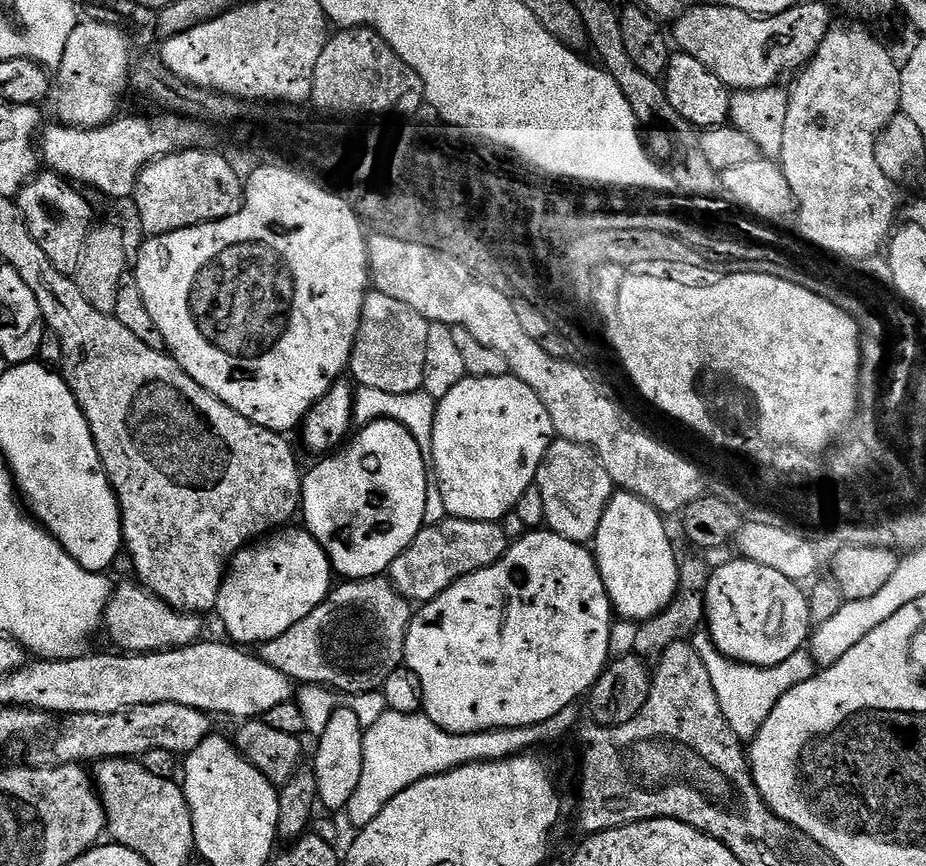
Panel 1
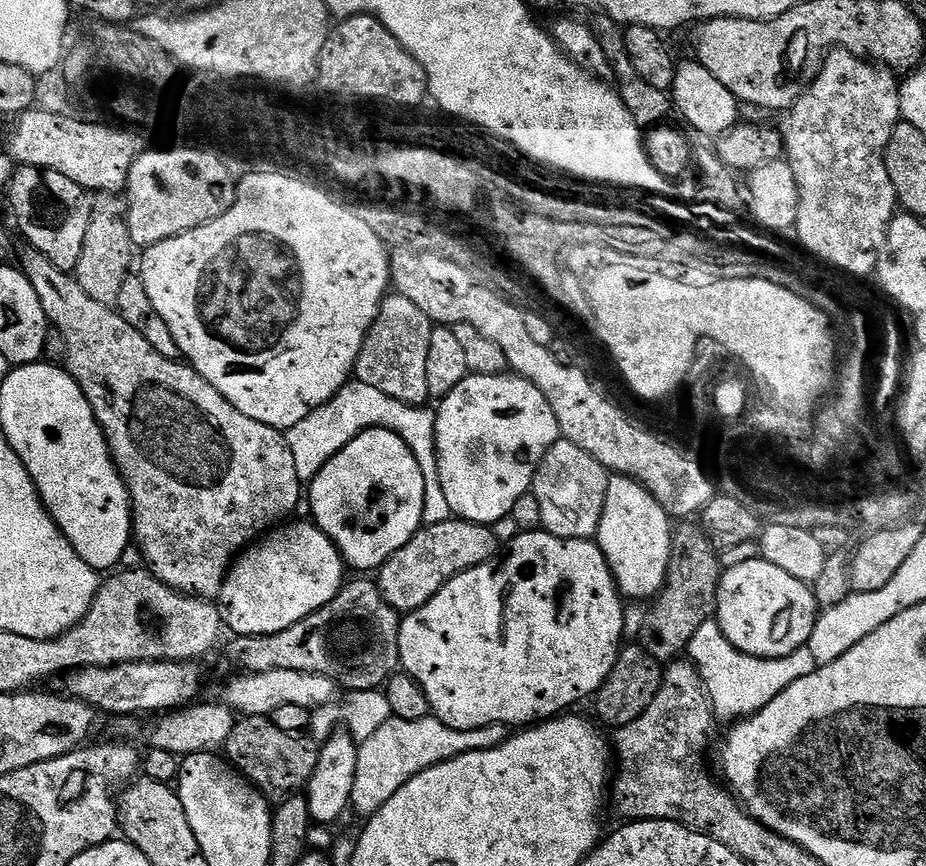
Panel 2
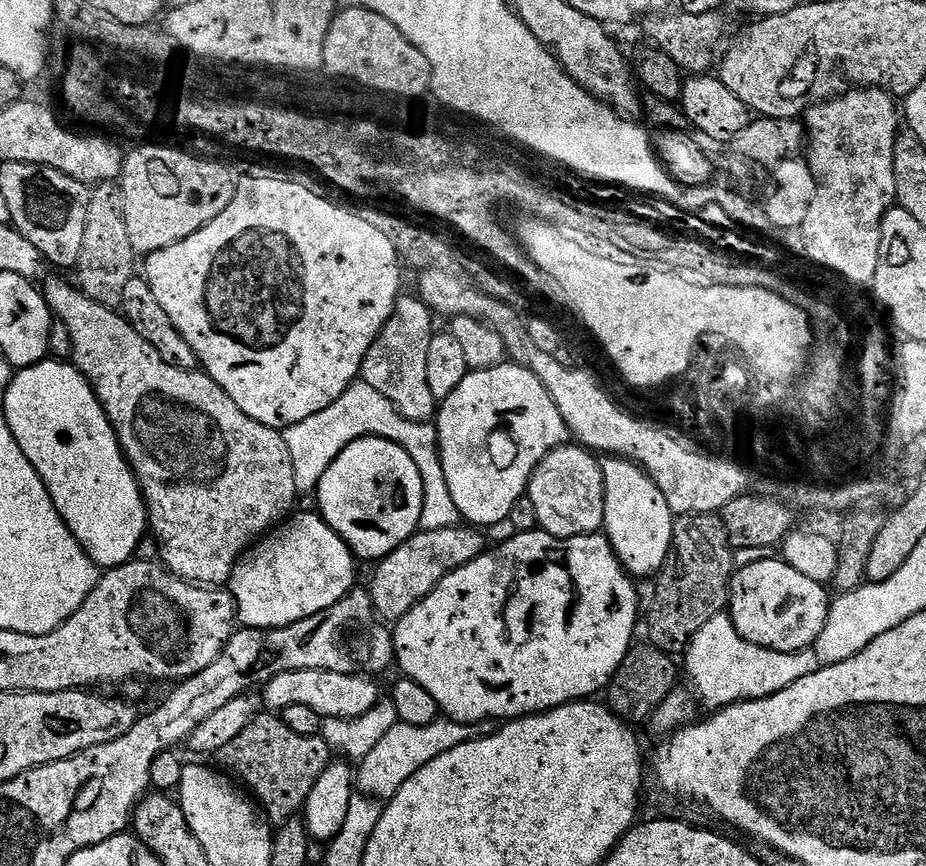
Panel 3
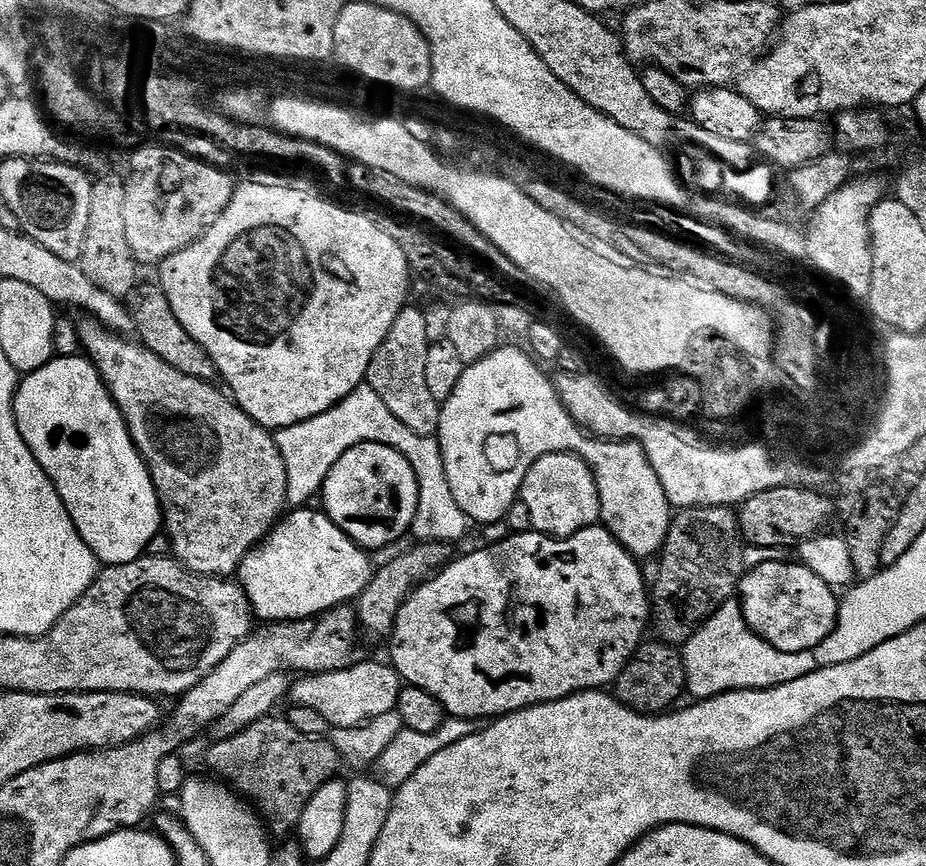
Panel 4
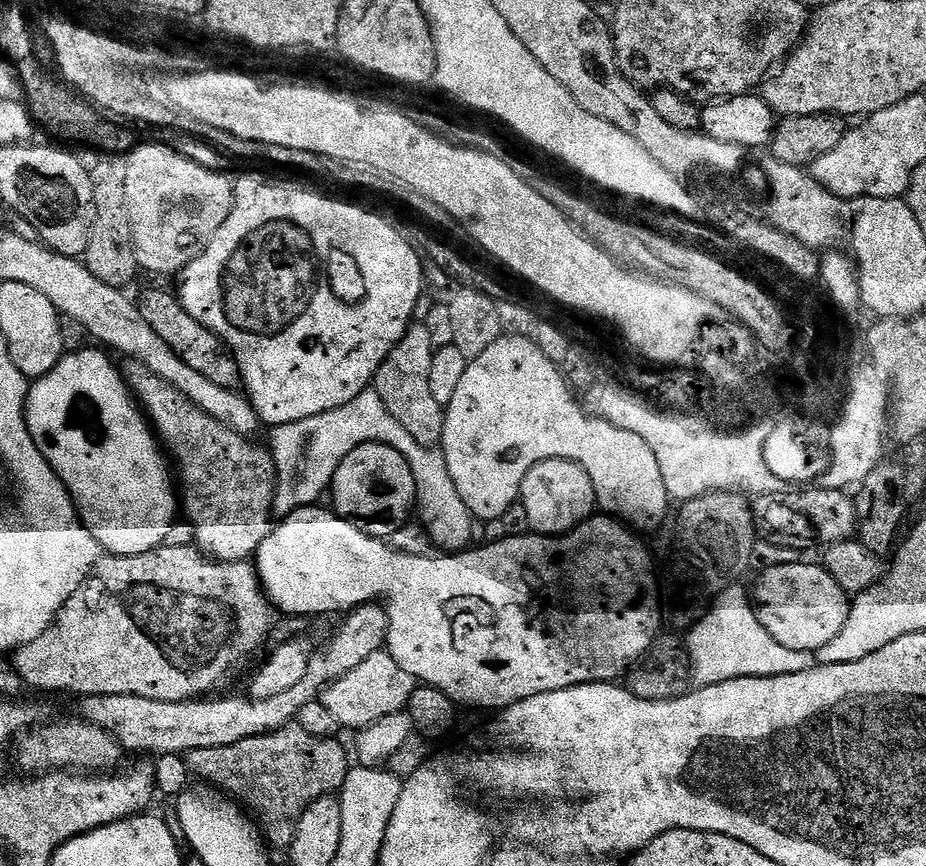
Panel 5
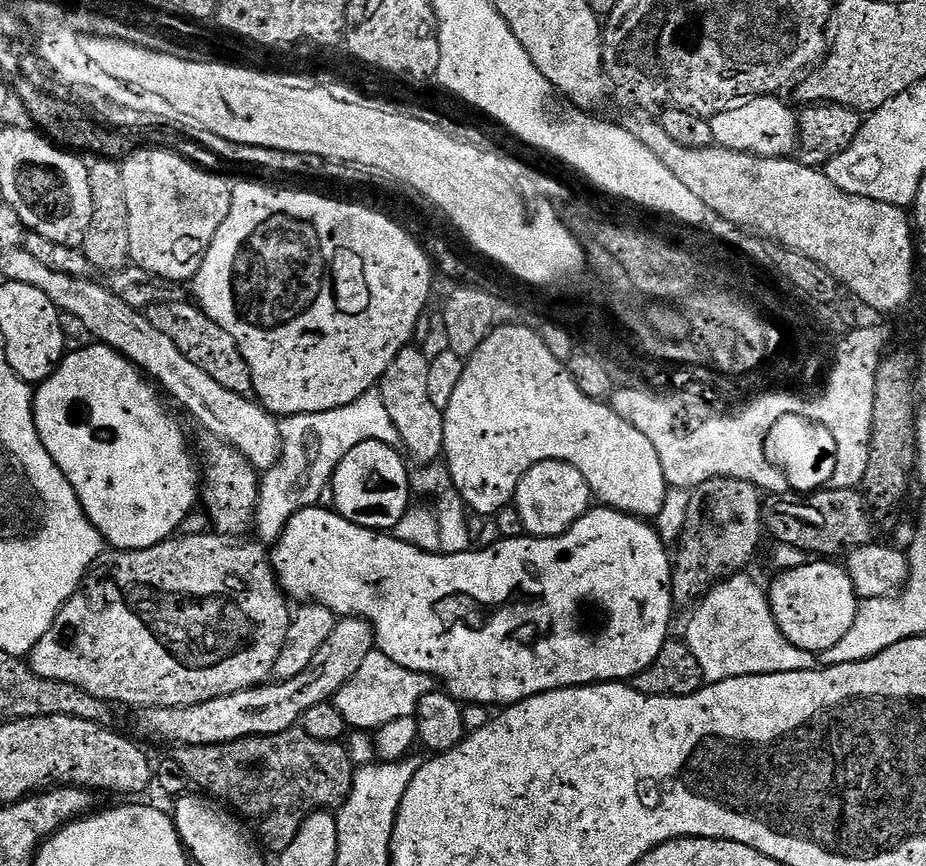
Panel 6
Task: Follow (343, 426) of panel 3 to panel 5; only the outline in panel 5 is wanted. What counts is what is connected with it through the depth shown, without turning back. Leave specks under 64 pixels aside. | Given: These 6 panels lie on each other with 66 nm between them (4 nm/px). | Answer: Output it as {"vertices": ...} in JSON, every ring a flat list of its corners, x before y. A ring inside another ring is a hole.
{"vertices":[[375,391,358,394,354,402,346,402,346,406,338,406,322,414,314,414,314,418,275,425,271,432,270,451,276,463,276,497,272,511,277,517,289,516,299,508,313,507,319,501,316,499,331,489,338,466,356,448,361,448,363,444,385,444,406,458,414,474,414,508,418,516,420,512,419,523,432,539,433,545,441,553,455,554,465,551,473,543,474,517,466,502,462,502,462,494,458,494,454,478,450,478,446,454,439,447,414,442,414,437,402,427,398,418,394,418,394,414,390,414,390,410,386,410,382,398,378,398]]}

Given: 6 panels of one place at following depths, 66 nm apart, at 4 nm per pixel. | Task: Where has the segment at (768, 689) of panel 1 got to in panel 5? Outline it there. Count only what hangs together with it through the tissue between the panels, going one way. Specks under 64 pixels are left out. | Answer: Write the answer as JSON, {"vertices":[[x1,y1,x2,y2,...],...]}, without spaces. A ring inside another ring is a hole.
{"vertices":[[740,586,724,591,708,611,692,625,686,636,686,647,692,659,692,675,697,685,730,682,734,678,770,678,782,674,802,674,817,667,816,653,786,650,782,642,770,638,753,601]]}

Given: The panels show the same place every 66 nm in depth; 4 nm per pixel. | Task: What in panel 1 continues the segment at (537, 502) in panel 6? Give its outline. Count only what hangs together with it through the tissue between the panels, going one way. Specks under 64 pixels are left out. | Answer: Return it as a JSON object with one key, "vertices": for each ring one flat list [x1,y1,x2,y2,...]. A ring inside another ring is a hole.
{"vertices":[[553,439,536,472,535,488,542,490,546,506,545,525,562,538,587,545,595,541,602,514,614,495,606,466,588,448,569,440]]}

